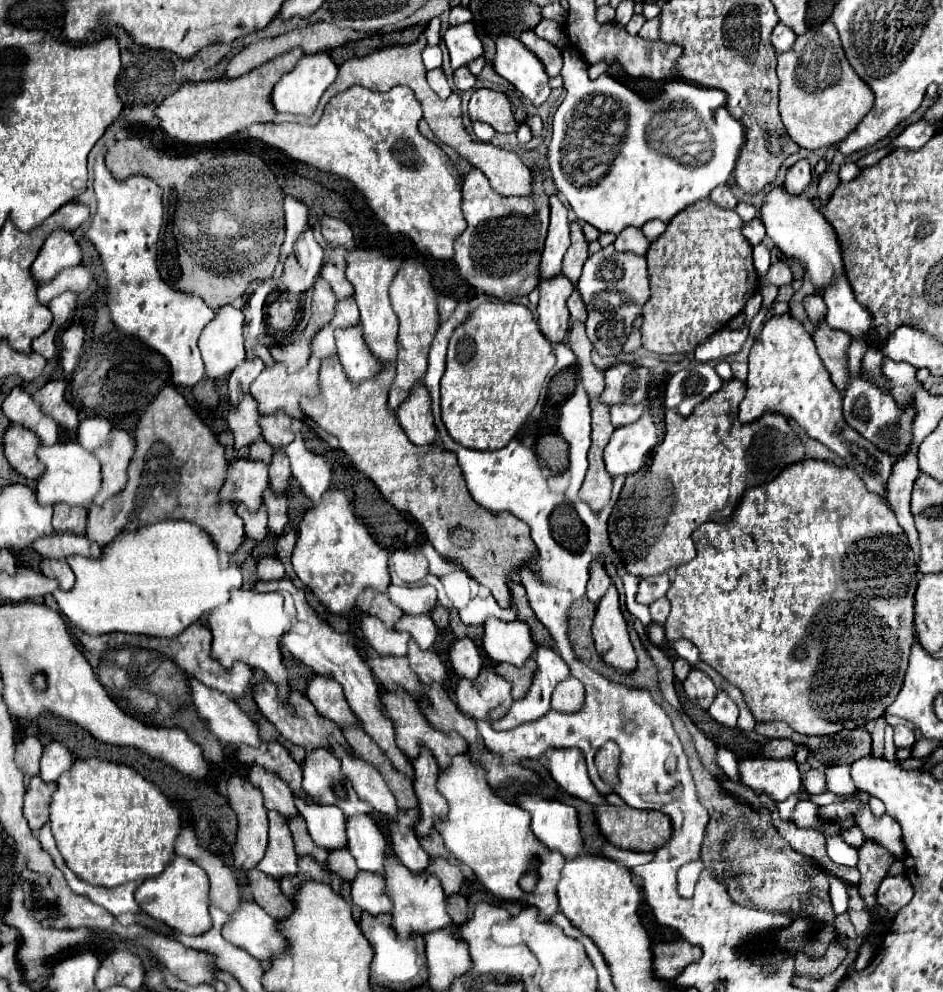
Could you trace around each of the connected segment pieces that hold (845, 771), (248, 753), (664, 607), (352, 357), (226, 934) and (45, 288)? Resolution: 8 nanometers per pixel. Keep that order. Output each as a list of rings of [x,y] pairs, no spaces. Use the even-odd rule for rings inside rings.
[[[829,766],[825,770],[825,780],[827,780],[827,792],[833,794],[853,794],[857,788],[851,780],[849,766]]]
[[[263,742],[257,748],[239,746],[235,756],[237,756],[237,760],[241,760],[249,766],[251,764],[263,766],[265,770],[269,770],[269,772],[277,774],[281,780],[285,780],[297,796],[307,796],[301,788],[301,780],[303,780],[301,766],[291,758],[287,748],[281,746],[279,742]]]
[[[667,598],[655,600],[649,608],[651,608],[651,618],[653,618],[653,622],[657,622],[657,624],[663,626],[665,620],[667,620],[667,616],[669,616],[669,608],[671,608],[669,600],[667,600]]]
[[[349,326],[335,332],[337,342],[337,356],[353,382],[363,382],[379,372],[379,360],[369,352],[363,336],[361,326]]]
[[[241,898],[237,912],[229,916],[221,934],[225,940],[247,950],[265,964],[269,964],[289,946],[283,934],[275,928],[275,920],[249,898]]]
[[[73,266],[73,268],[65,268],[59,272],[59,276],[55,276],[51,282],[39,284],[37,288],[37,296],[41,304],[49,304],[51,298],[59,296],[65,290],[73,290],[73,292],[83,292],[89,282],[91,282],[93,274],[85,268],[85,266]]]

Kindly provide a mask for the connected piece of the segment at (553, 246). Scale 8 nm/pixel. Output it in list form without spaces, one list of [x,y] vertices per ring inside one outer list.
[[[557,196],[549,198],[551,202],[551,224],[545,240],[545,248],[539,262],[539,278],[549,280],[561,274],[563,256],[569,248],[569,220],[567,220],[567,208],[561,204]]]

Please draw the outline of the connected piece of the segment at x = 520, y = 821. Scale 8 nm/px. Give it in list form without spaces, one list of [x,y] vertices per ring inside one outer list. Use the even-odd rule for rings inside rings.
[[[469,754],[455,756],[449,768],[439,770],[437,790],[447,798],[449,812],[443,820],[435,820],[437,832],[445,840],[445,848],[463,864],[471,866],[481,884],[503,900],[517,900],[539,910],[541,920],[551,920],[559,910],[557,882],[565,858],[541,844],[531,832],[531,816],[521,806],[501,800],[487,784],[485,770]],[[531,858],[539,858],[537,884],[533,892],[519,888],[519,878],[527,872]]]

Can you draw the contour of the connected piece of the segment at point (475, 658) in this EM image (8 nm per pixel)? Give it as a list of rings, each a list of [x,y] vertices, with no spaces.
[[[471,638],[455,640],[449,648],[449,660],[451,660],[455,674],[461,678],[469,678],[469,680],[477,678],[477,672],[481,670],[481,664],[483,664],[481,652]]]

